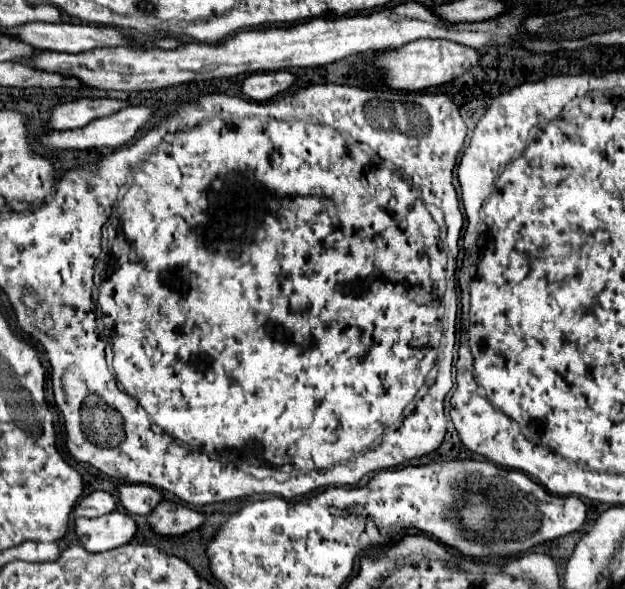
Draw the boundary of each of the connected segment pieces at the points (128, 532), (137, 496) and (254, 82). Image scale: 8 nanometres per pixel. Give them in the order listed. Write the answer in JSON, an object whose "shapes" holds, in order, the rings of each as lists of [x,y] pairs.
{"shapes":[[[[111,512],[99,518],[77,518],[75,536],[79,544],[91,552],[99,554],[127,544],[135,534],[135,522],[129,514]]],[[[121,484],[117,486],[117,500],[129,514],[147,516],[163,500],[163,496],[145,484]]],[[[279,70],[279,72],[257,72],[243,80],[241,90],[255,102],[267,102],[277,94],[287,92],[295,82],[295,76]]]]}

